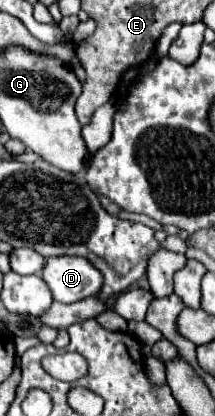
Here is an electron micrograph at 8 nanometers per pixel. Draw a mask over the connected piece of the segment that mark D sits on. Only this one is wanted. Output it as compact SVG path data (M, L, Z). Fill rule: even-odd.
M82 256L48 258L42 278L50 286L54 300L64 304L98 294L104 282L100 270Z

